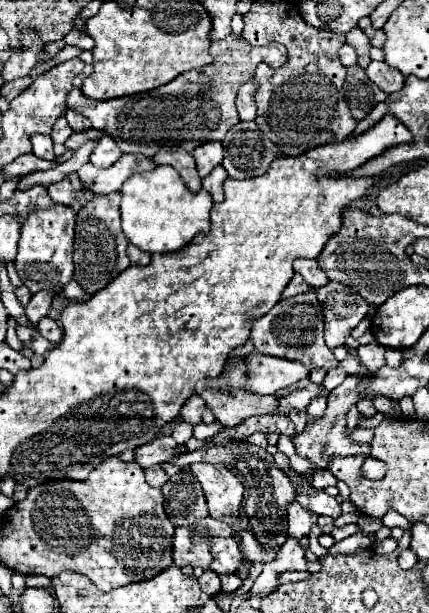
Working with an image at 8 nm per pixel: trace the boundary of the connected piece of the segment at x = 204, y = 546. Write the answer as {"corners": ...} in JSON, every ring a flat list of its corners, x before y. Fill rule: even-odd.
{"corners":[[202,518,188,528,176,528,172,536,172,558,176,568,184,566,200,566,208,568,212,556,208,554,208,542,214,536,232,536,234,530,224,524,216,522,214,518]]}

